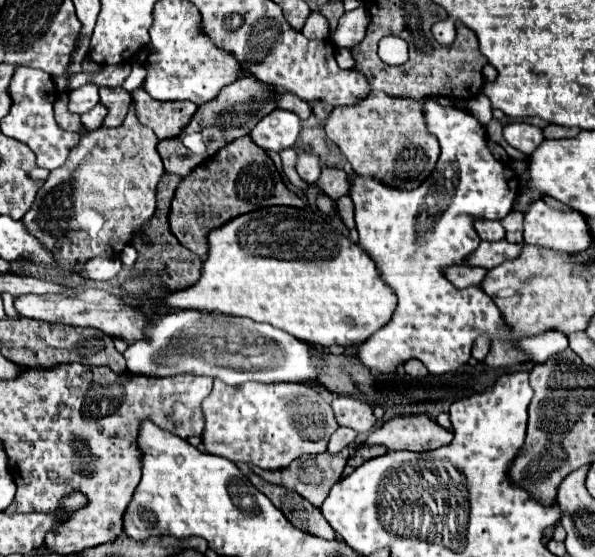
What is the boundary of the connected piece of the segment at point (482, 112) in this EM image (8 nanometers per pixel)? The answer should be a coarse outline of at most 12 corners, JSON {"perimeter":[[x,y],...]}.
{"perimeter":[[478,95],[466,103],[468,111],[484,125],[492,119],[490,99]]}

